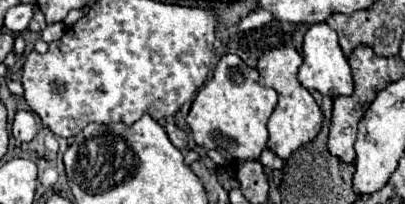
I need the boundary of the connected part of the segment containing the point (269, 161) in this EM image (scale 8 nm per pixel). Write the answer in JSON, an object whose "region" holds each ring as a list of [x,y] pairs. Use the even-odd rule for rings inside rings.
{"region":[[[265,148],[257,160],[259,160],[265,168],[271,168],[271,170],[273,170],[273,168],[277,168],[277,170],[283,168],[283,160],[281,160],[277,154],[273,154],[269,148]]]}

